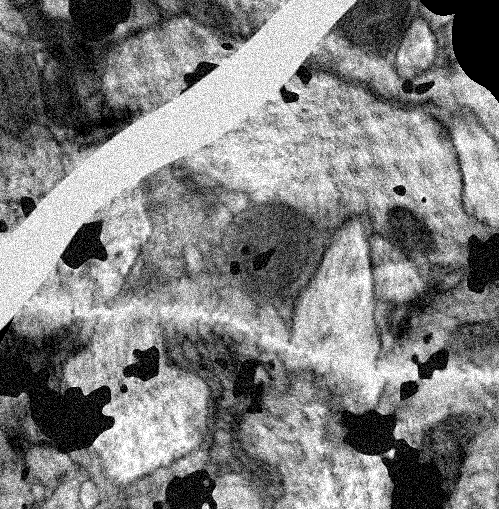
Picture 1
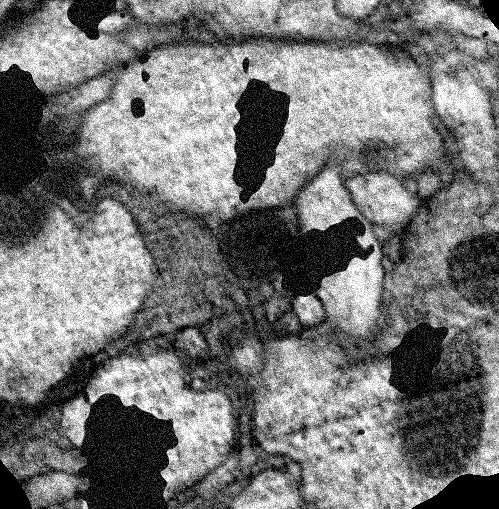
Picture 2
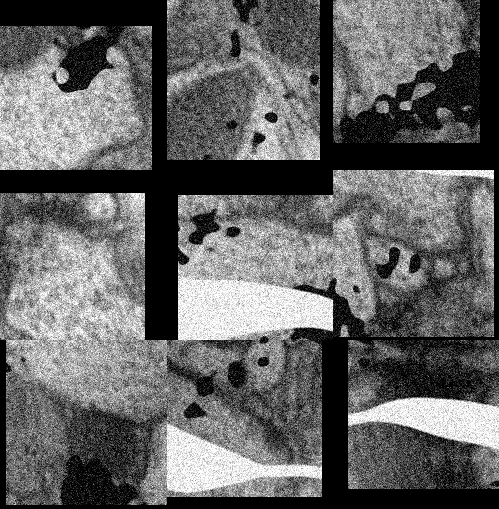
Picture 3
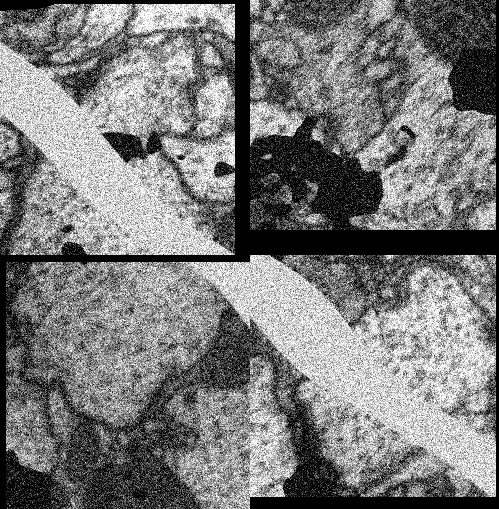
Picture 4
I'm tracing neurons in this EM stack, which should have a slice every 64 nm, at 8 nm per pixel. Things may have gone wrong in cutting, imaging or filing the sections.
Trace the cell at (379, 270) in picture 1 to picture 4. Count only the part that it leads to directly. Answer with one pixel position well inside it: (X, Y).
(216, 103)

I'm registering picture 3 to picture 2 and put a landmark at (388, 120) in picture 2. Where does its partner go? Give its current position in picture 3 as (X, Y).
(418, 199)

